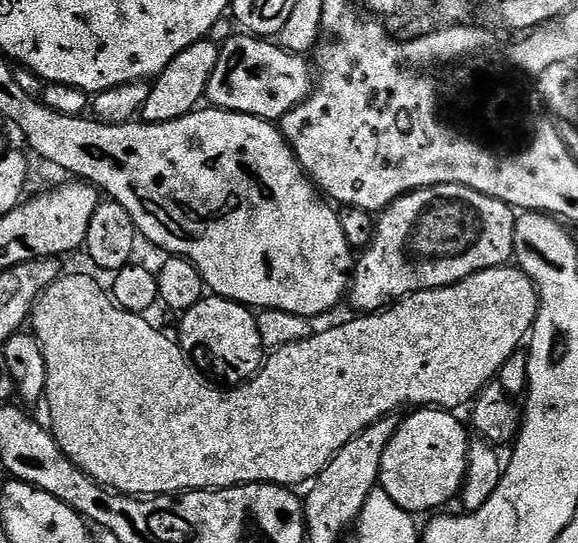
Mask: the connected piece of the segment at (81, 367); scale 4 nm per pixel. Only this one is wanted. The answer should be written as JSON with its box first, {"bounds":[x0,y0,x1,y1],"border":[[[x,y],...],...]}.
{"bounds":[32,265,538,497],"border":[[[514,265],[484,269],[459,283],[447,287],[437,287],[431,291],[421,291],[399,299],[397,303],[377,313],[366,313],[354,317],[351,323],[343,327],[330,327],[327,331],[311,333],[307,339],[284,345],[273,352],[274,355],[263,362],[262,368],[253,379],[235,386],[230,391],[217,391],[209,387],[203,376],[196,370],[193,362],[177,342],[174,343],[162,331],[157,331],[146,315],[137,315],[125,311],[114,302],[113,298],[94,279],[86,275],[63,274],[54,284],[40,296],[34,304],[32,312],[32,334],[42,344],[44,361],[48,369],[46,394],[44,403],[50,406],[50,423],[55,441],[60,449],[88,477],[95,479],[99,485],[119,495],[135,497],[153,497],[156,495],[176,495],[183,491],[209,491],[228,487],[243,487],[246,483],[277,483],[279,487],[293,488],[294,483],[309,484],[317,479],[322,470],[348,442],[352,441],[362,431],[368,429],[374,422],[380,421],[386,415],[401,412],[401,407],[410,409],[459,409],[473,404],[486,384],[497,376],[499,369],[508,361],[508,357],[519,354],[521,345],[529,336],[534,318],[538,316],[538,291],[534,282],[524,272]]]}

